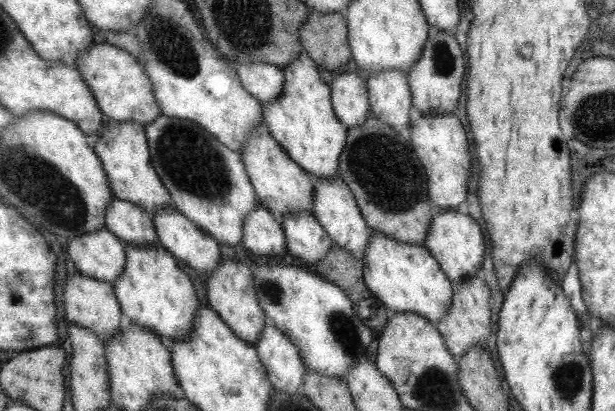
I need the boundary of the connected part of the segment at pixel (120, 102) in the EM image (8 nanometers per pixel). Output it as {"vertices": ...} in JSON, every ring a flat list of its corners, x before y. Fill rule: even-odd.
{"vertices":[[101,39,92,48,86,48,86,52,76,60,75,67,84,81,91,85,106,118,115,122,137,121,146,127,163,115,155,94,155,85,140,61,130,52]]}

